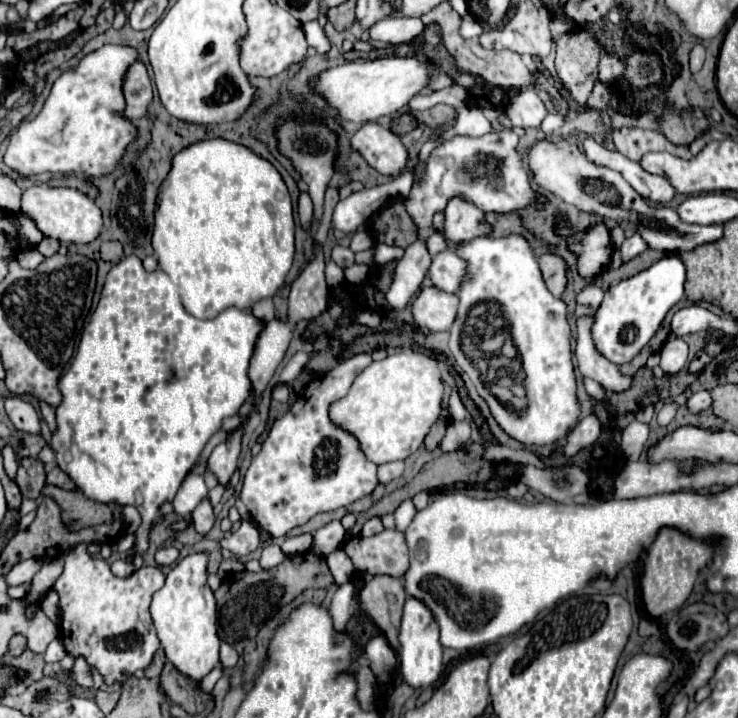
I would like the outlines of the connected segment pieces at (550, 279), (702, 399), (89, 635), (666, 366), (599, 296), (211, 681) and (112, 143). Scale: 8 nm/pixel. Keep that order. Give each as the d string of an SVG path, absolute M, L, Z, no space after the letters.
M542 254L538 258L540 264L540 272L544 276L546 288L558 298L564 288L566 288L566 268L564 268L564 260L554 256L554 254Z
M702 390L702 392L692 394L692 396L686 400L686 410L688 410L690 414L698 414L698 412L702 412L702 410L708 410L710 404L712 404L710 392Z
M88 544L74 546L64 560L64 572L54 582L54 590L60 594L60 638L66 652L84 656L90 666L100 670L106 684L122 682L126 676L144 670L160 648L148 608L154 592L164 586L162 570L158 566L142 566L124 580L116 578L106 560L88 554Z
M676 337L673 340L667 341L661 348L660 352L660 368L666 374L676 374L684 368L684 364L688 360L688 346L686 342Z
M588 285L576 297L576 303L581 305L591 305L597 308L604 297L604 291L595 285Z
M218 666L218 668L214 668L202 682L200 682L200 690L202 692L212 692L212 688L214 688L214 684L216 684L216 680L222 676L222 668Z
M106 44L90 54L86 54L74 70L66 70L52 84L52 90L44 102L41 113L30 122L22 122L16 134L10 136L8 152L4 156L4 164L22 176L30 176L41 171L76 175L86 179L112 174L120 160L124 158L128 146L136 140L136 126L124 116L124 94L122 84L128 68L138 60L138 50L132 46Z

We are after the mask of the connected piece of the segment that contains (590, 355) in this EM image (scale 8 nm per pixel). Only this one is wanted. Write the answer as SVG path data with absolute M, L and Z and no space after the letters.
M594 316L578 318L576 360L582 376L602 384L608 394L626 392L632 386L632 376L624 376L616 364L606 362L606 358L594 350L594 342L590 338L590 322L594 322Z

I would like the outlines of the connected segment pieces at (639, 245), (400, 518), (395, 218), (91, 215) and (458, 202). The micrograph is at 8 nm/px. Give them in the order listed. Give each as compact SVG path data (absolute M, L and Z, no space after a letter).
M637 232L634 233L634 236L626 238L626 240L622 242L622 246L618 248L618 252L620 252L620 258L622 258L622 264L630 262L634 256L642 254L644 250L648 250L648 246Z
M404 500L400 506L398 506L398 510L394 512L394 518L396 518L396 528L398 530L406 530L408 526L410 526L410 522L412 522L412 518L416 516L416 506L414 506L414 502L412 500Z
M404 200L390 202L392 208L382 210L382 220L372 224L372 236L378 244L406 248L418 240L418 226L404 208Z
M46 184L32 186L22 194L22 214L36 222L38 230L44 236L56 238L60 242L84 244L92 242L102 230L102 212L100 208L82 192L72 188L48 188Z
M460 196L450 198L444 212L446 212L444 232L450 240L466 242L470 238L484 236L490 232L490 224L484 220L484 212Z

